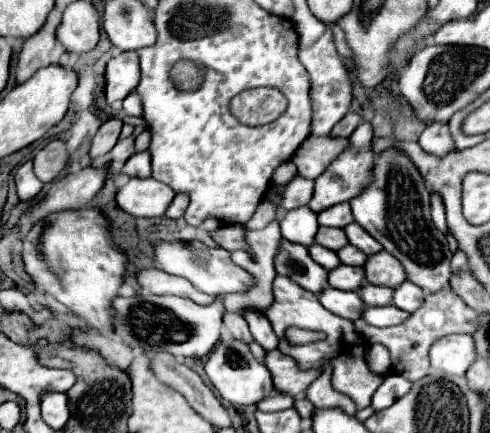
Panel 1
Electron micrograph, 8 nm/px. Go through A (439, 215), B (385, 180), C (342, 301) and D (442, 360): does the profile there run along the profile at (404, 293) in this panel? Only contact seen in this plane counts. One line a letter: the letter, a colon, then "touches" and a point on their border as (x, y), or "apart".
A: apart
B: touches (416, 285)
C: apart
D: apart

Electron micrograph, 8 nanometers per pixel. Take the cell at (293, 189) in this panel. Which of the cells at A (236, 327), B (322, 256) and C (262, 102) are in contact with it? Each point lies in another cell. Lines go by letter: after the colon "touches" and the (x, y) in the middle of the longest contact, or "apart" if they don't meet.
A: apart
B: apart
C: apart

